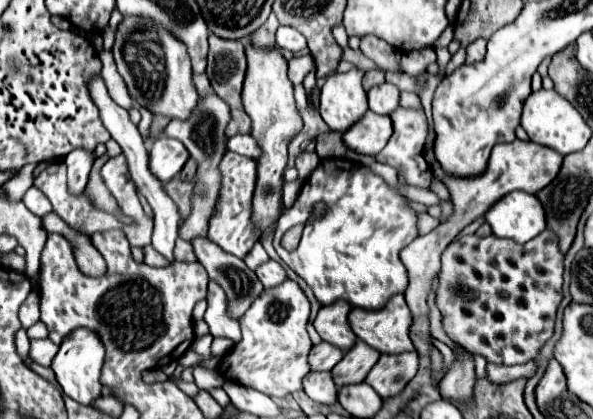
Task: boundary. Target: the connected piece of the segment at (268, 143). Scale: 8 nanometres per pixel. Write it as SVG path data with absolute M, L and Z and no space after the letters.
M250 44L250 47L246 49L246 57L248 57L248 71L246 71L246 79L244 79L242 103L244 103L248 117L252 119L250 135L258 141L258 145L262 149L262 155L258 159L258 179L256 179L256 189L254 189L254 199L252 199L252 223L258 229L258 233L264 235L282 213L282 183L284 183L284 169L288 165L288 145L302 131L304 121L296 109L294 87L286 75L286 59L282 57L282 53L278 49L256 49Z

